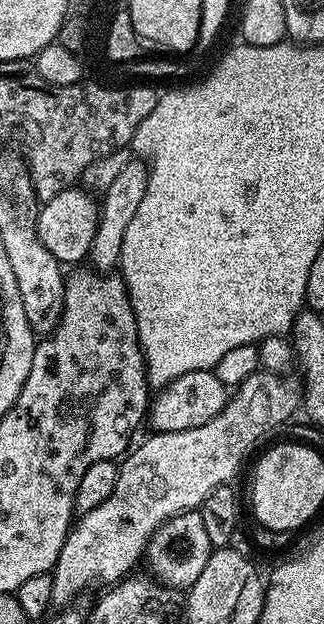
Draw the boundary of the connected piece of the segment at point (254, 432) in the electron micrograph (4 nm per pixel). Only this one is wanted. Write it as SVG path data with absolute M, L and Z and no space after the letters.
M256 371L252 378L248 378L239 388L233 389L224 410L220 410L220 414L216 414L212 422L204 422L204 426L196 426L192 430L154 432L138 449L135 447L121 461L116 490L112 490L112 494L108 494L108 498L104 498L104 502L100 502L96 510L83 513L66 536L60 558L52 569L53 605L58 608L67 607L85 588L99 581L114 584L128 576L135 569L133 567L136 562L139 563L145 555L147 542L161 524L182 512L201 509L205 499L217 487L229 485L234 480L233 476L241 470L246 455L261 442L262 436L268 435L273 428L280 427L297 408L299 411L299 389L297 392L288 381L286 376L278 376L275 372Z

